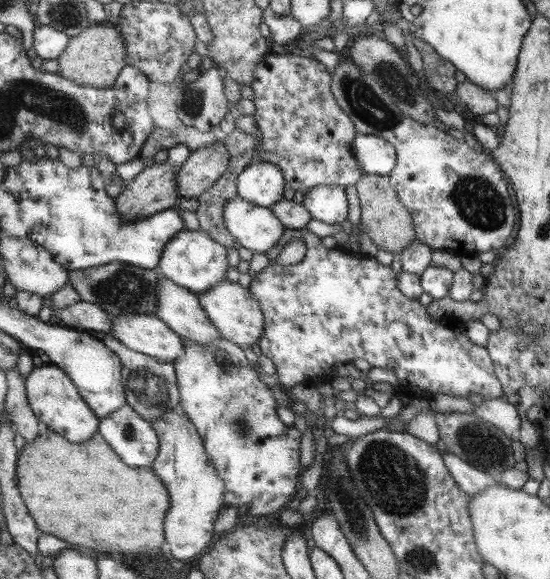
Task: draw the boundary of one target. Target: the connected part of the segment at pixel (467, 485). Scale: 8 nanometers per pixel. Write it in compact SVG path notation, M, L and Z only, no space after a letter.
M446 450L442 453L442 461L445 462L446 471L448 471L450 477L454 478L454 483L457 484L458 489L470 496L476 496L484 488L498 482L498 478L494 475L488 475L473 468L470 464L464 462L462 458Z

